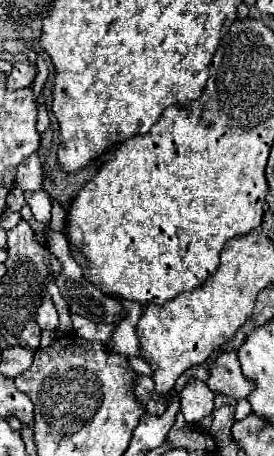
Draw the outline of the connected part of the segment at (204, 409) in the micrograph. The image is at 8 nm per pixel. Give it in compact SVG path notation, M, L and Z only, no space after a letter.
M190 379L180 393L180 411L186 423L198 423L202 417L212 413L214 393L200 379Z

